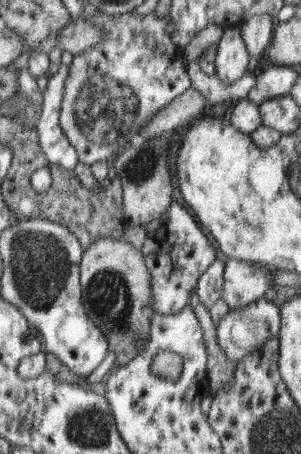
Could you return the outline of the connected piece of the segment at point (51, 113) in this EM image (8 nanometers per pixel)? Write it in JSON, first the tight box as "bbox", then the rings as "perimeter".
{"bbox":[36,65,78,169],"perimeter":[[[61,65],[55,76],[49,76],[49,80],[43,81],[43,102],[39,115],[41,120],[36,124],[36,128],[40,136],[40,146],[48,154],[49,161],[65,169],[74,169],[78,162],[78,153],[60,126],[63,88],[69,66]]]}

